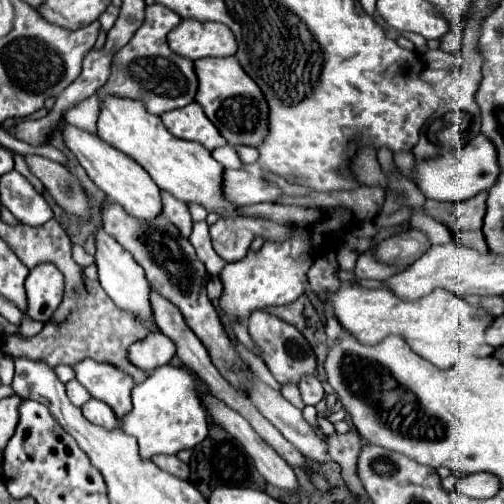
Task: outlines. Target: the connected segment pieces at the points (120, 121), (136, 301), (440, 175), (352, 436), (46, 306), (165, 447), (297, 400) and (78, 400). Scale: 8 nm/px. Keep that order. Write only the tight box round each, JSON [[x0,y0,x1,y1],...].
[[97,96,237,218],[95,228,153,322],[415,134,501,202],[327,428,367,500],[25,264,63,322],[121,364,207,460],[281,386,305,410],[65,380,91,406]]

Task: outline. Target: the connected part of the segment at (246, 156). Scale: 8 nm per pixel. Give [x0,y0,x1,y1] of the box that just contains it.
[233,146,259,164]

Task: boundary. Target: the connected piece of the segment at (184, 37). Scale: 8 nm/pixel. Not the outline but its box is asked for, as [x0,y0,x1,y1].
[167,18,237,60]

